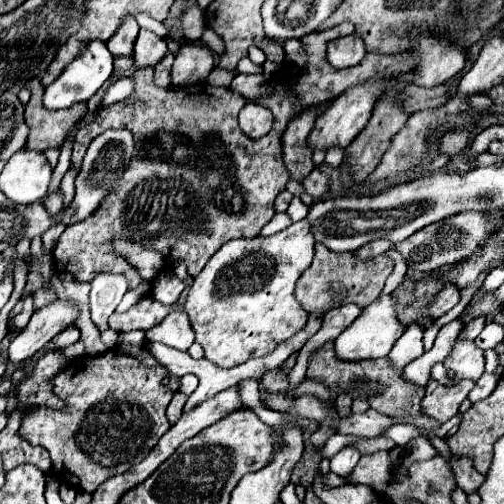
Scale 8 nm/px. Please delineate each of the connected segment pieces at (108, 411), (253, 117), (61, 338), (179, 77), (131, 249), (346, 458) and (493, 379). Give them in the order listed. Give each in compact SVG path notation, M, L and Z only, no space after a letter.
M120 343L98 357L74 359L58 377L54 377L54 391L64 401L64 409L34 409L22 417L22 437L32 445L42 445L52 457L52 473L62 483L68 483L80 491L94 493L106 479L126 473L140 463L160 441L164 431L170 429L166 419L166 407L172 395L178 391L180 379L170 375L168 369L158 363L146 345Z
M250 101L242 111L240 111L240 125L246 127L248 135L258 139L264 136L272 128L272 112L254 101Z
M70 325L70 327L66 327L64 331L60 331L60 333L52 339L52 343L54 343L58 349L64 349L64 347L68 347L68 345L76 343L78 339L80 339L80 331L76 333L76 327L74 327L74 325Z
M184 43L182 49L176 53L170 77L172 85L186 87L188 79L190 85L206 81L210 71L214 69L214 55L208 47L196 43Z
M114 239L114 249L120 255L124 255L140 271L140 275L148 281L152 281L160 273L160 269L164 267L160 253L144 249L138 243L132 243L132 241L126 241L126 239Z
M344 447L338 455L330 459L330 471L342 479L348 479L360 459L360 453L354 447Z
M484 373L484 375L476 381L476 385L474 385L474 389L470 391L468 399L470 399L472 403L478 403L478 401L486 399L486 397L496 389L496 383L498 383L498 375L494 375L494 373Z

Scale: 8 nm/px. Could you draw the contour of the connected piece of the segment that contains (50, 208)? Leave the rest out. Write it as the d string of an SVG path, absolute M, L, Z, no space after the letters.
M56 191L54 195L50 195L50 197L46 199L44 207L46 207L46 211L50 213L50 217L56 217L56 213L62 209L62 195L60 195L60 191Z

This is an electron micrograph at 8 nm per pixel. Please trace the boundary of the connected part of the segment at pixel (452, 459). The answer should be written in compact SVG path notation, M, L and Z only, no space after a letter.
M450 455L446 457L452 473L454 473L454 479L458 483L460 489L464 489L466 493L474 493L478 491L478 485L482 485L484 481L484 475L476 471L474 463L470 457L460 457L460 455Z

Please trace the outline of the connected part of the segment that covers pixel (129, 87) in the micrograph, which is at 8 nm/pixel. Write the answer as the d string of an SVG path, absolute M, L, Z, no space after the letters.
M120 79L120 81L116 81L116 83L112 83L112 85L104 91L102 101L100 101L98 107L108 107L108 105L112 105L112 103L118 103L118 101L122 101L124 97L128 97L130 91L134 91L134 81L130 81L130 79Z

